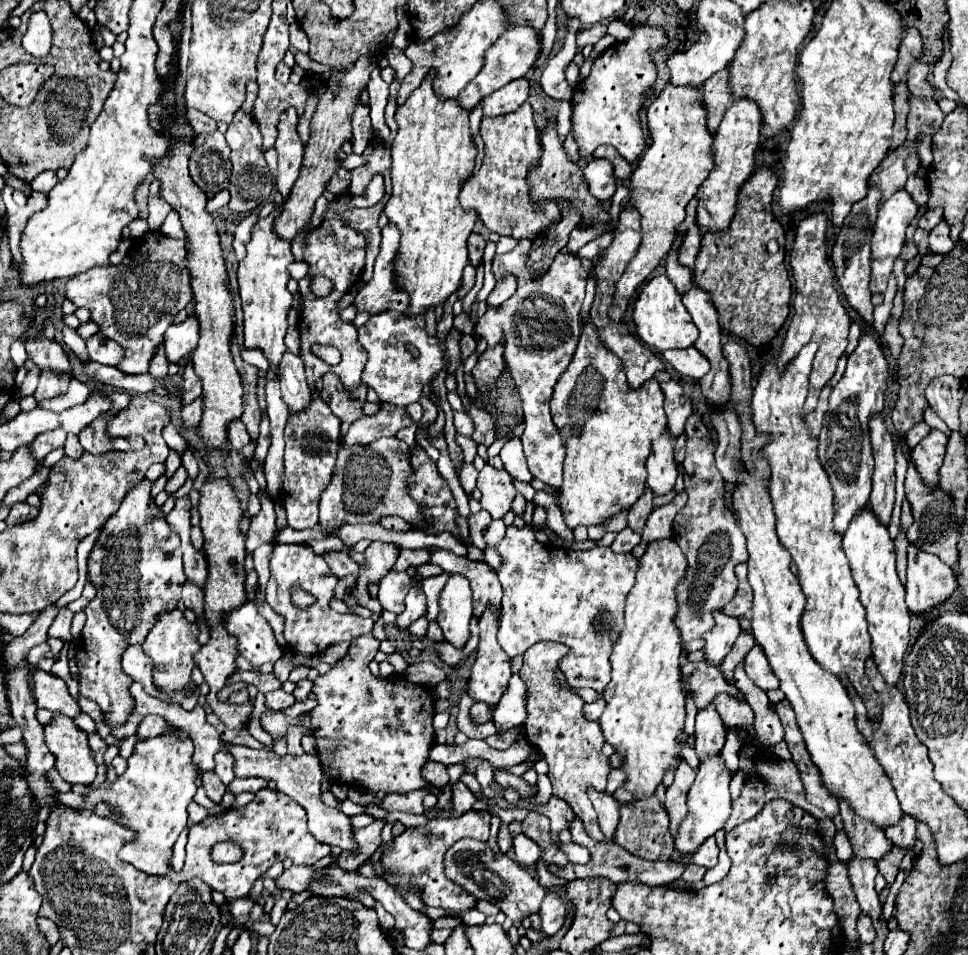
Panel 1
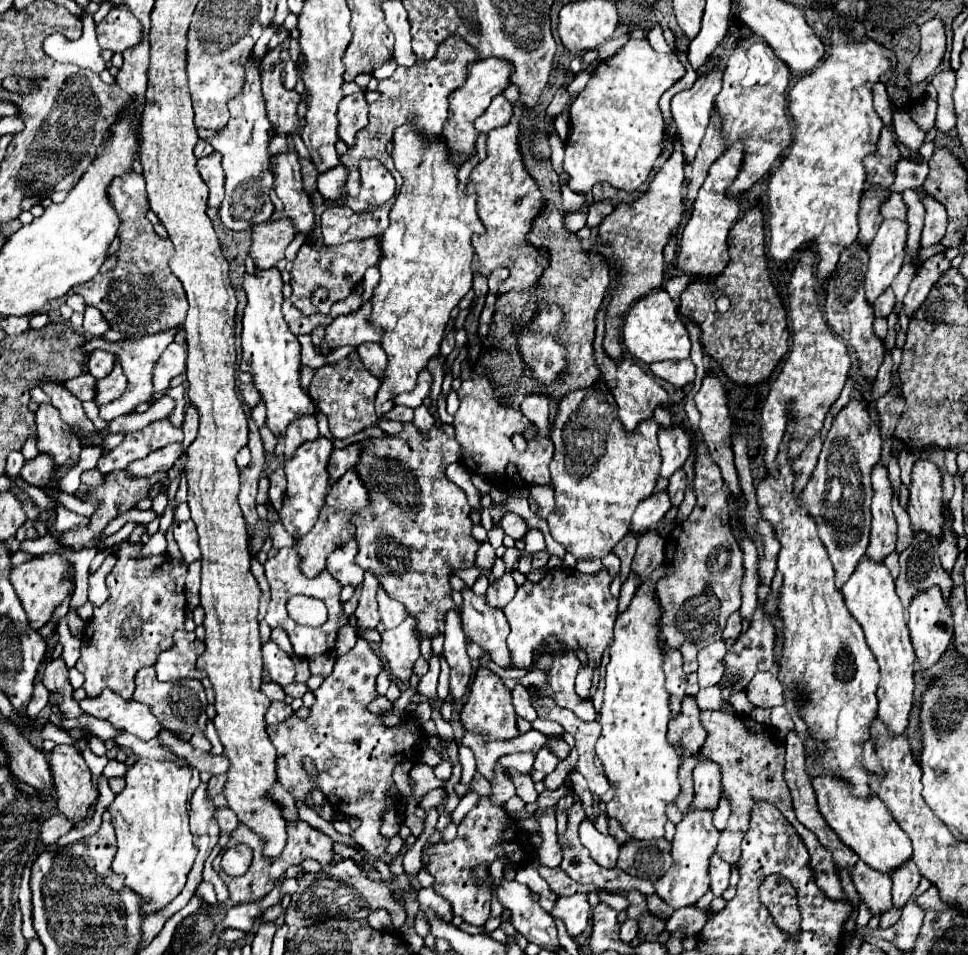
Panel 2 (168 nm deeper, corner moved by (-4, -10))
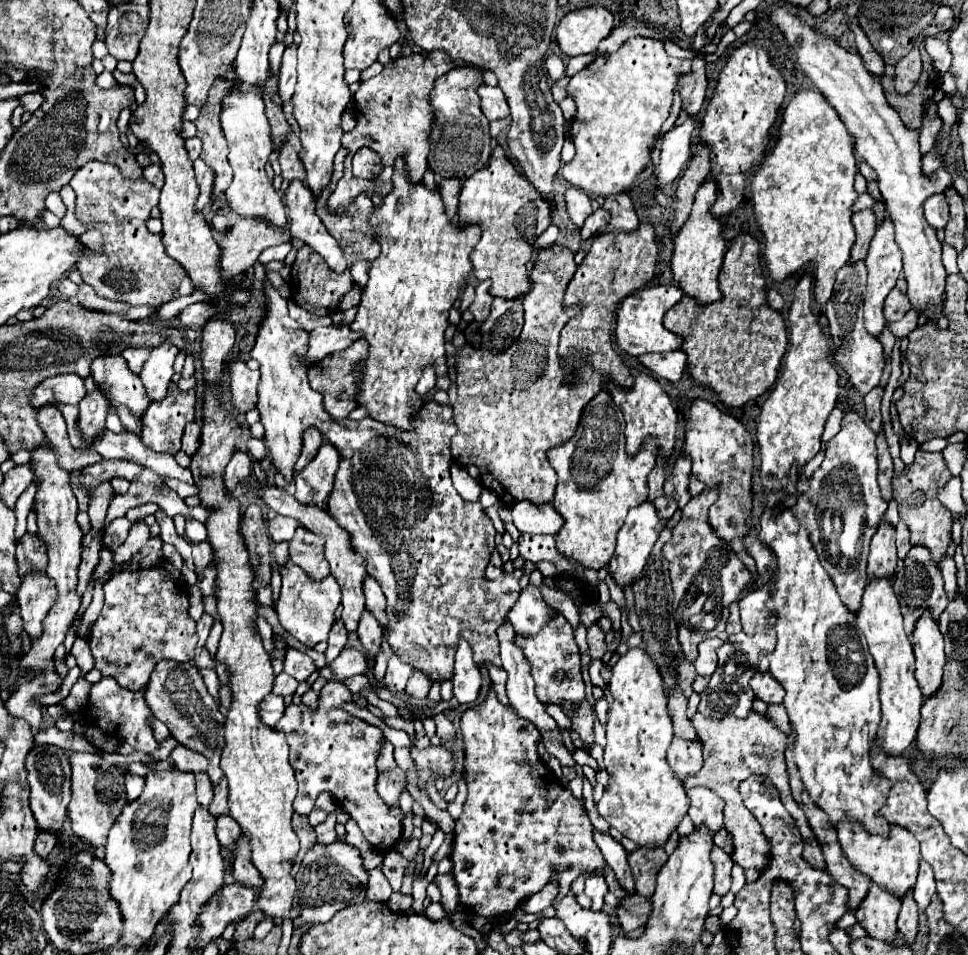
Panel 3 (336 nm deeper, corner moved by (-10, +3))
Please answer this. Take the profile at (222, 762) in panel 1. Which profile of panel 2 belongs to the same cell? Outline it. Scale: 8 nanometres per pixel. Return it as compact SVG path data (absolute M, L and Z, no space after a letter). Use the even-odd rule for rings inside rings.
M214 775L210 781L208 781L208 795L210 799L214 799L216 807L222 807L226 805L226 799L224 799L224 775Z

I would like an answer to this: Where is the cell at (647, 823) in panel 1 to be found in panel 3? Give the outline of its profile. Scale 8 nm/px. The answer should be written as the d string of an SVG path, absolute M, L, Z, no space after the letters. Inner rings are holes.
M662 846L638 848L636 852L632 852L628 856L628 864L630 864L634 882L636 882L636 894L640 894L644 898L650 898L654 894L656 874L666 864L666 860L668 860L668 856Z

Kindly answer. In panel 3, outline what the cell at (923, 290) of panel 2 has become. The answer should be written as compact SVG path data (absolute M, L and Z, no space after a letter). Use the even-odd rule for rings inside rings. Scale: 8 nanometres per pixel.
M910 310L902 320L888 324L888 328L890 328L890 332L894 334L896 340L902 340L902 338L906 338L916 328L916 322L918 322L918 312Z

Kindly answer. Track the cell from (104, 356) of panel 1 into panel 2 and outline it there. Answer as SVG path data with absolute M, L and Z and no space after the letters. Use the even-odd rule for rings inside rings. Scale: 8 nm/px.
M92 351L90 359L88 359L88 371L96 377L96 379L104 379L110 371L114 369L114 359L112 355L108 355L108 351Z

